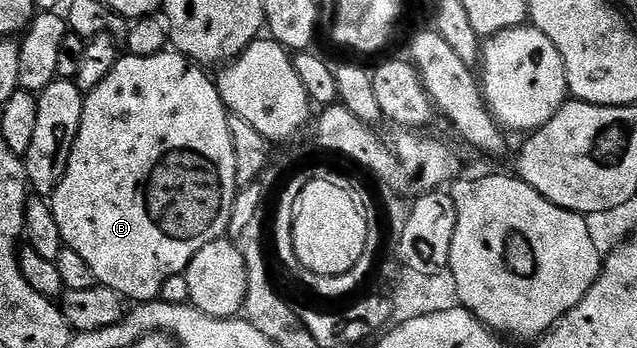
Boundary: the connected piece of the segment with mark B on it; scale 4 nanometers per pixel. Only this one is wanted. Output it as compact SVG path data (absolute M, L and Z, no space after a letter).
M164 50L152 56L120 55L113 70L109 70L105 82L86 93L81 126L73 150L69 154L65 178L61 178L55 195L50 197L53 218L57 218L57 227L61 229L64 245L81 254L81 259L93 270L96 285L113 290L118 296L123 297L124 301L159 299L161 286L165 286L169 278L184 275L197 250L201 250L201 246L209 246L209 242L220 239L231 227L231 211L237 191L237 154L233 154L233 138L229 138L227 121L229 113L219 96L216 81L212 77L210 80L203 72L206 71L200 65L174 50Z

